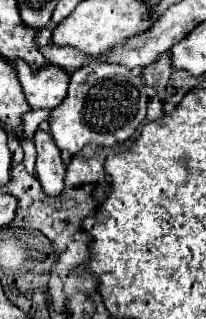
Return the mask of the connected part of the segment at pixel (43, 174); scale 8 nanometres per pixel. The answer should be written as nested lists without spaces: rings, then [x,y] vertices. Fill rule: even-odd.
[[[37,130],[33,136],[35,148],[37,148],[37,162],[35,172],[39,168],[39,184],[43,186],[45,194],[59,196],[63,190],[63,176],[65,176],[65,164],[61,160],[61,150],[55,146],[49,132]]]

